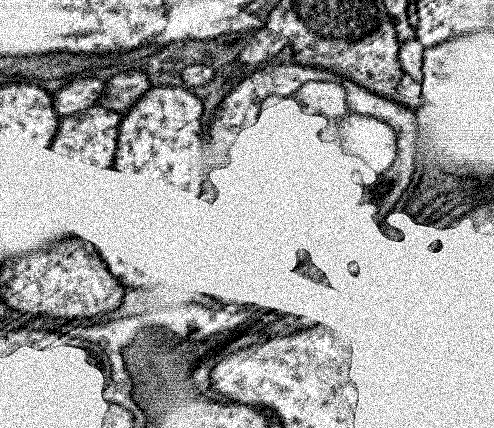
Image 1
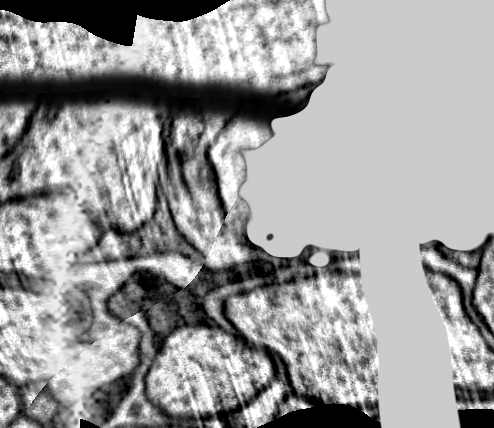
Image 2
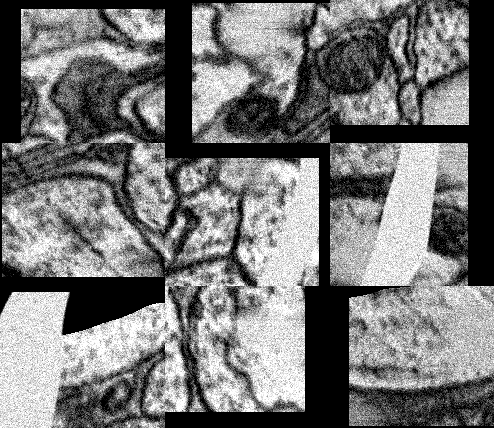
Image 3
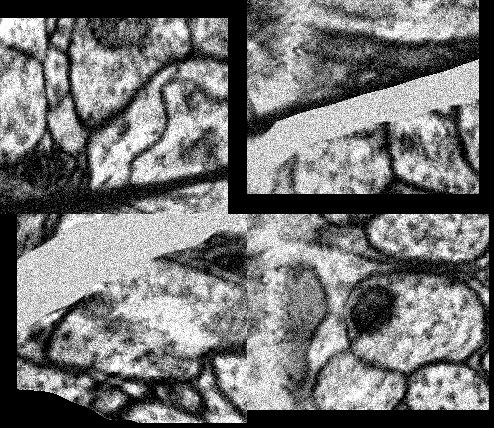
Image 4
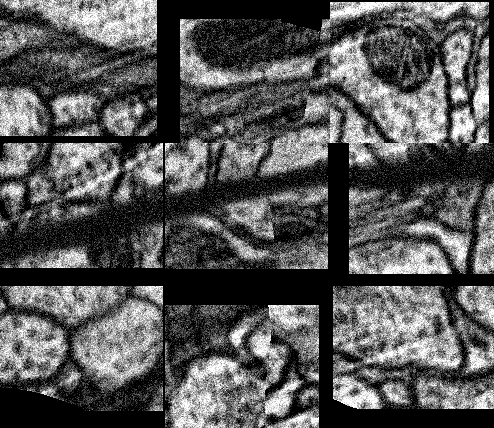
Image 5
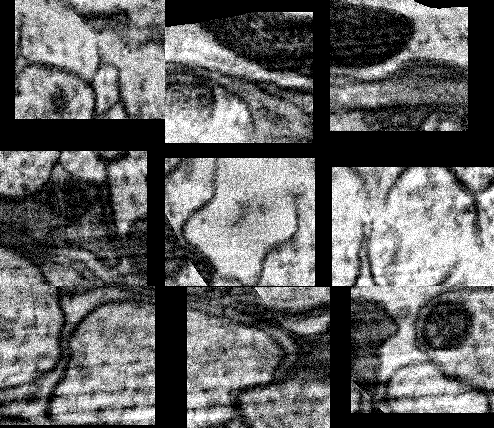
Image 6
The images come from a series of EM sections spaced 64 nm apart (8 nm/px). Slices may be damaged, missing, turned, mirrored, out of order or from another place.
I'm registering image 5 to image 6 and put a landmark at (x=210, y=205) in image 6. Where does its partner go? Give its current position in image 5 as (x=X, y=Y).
(x=369, y=155)

